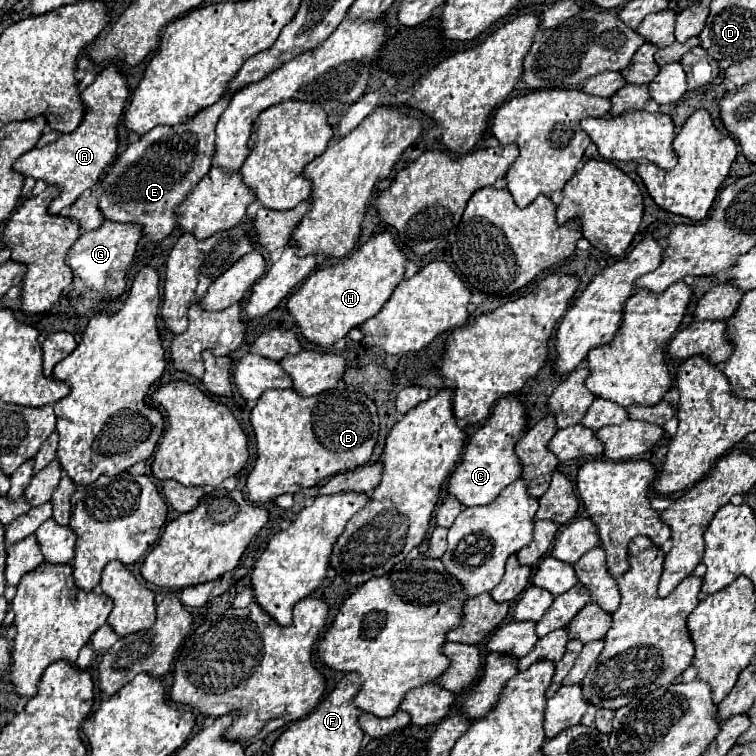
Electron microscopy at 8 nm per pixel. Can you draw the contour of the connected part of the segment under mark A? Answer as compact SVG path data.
M116 64L106 66L96 76L96 80L86 90L82 90L86 112L80 126L70 134L62 134L56 142L50 142L42 148L32 148L30 152L22 154L22 158L18 158L16 170L20 170L24 176L34 176L62 188L60 196L48 208L52 214L60 214L64 208L74 204L74 200L84 190L92 188L100 180L100 176L114 164L120 146L118 124L122 120L128 96L130 88L126 74L120 72Z

